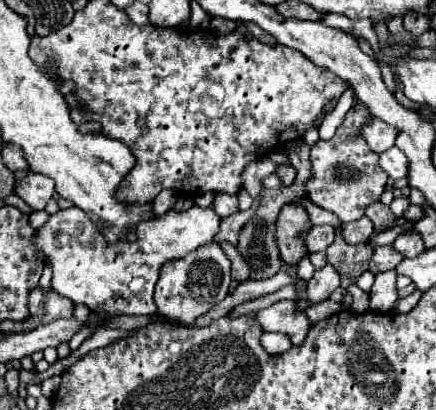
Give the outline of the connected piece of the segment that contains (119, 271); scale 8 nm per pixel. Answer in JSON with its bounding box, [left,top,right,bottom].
[35,207,219,315]

